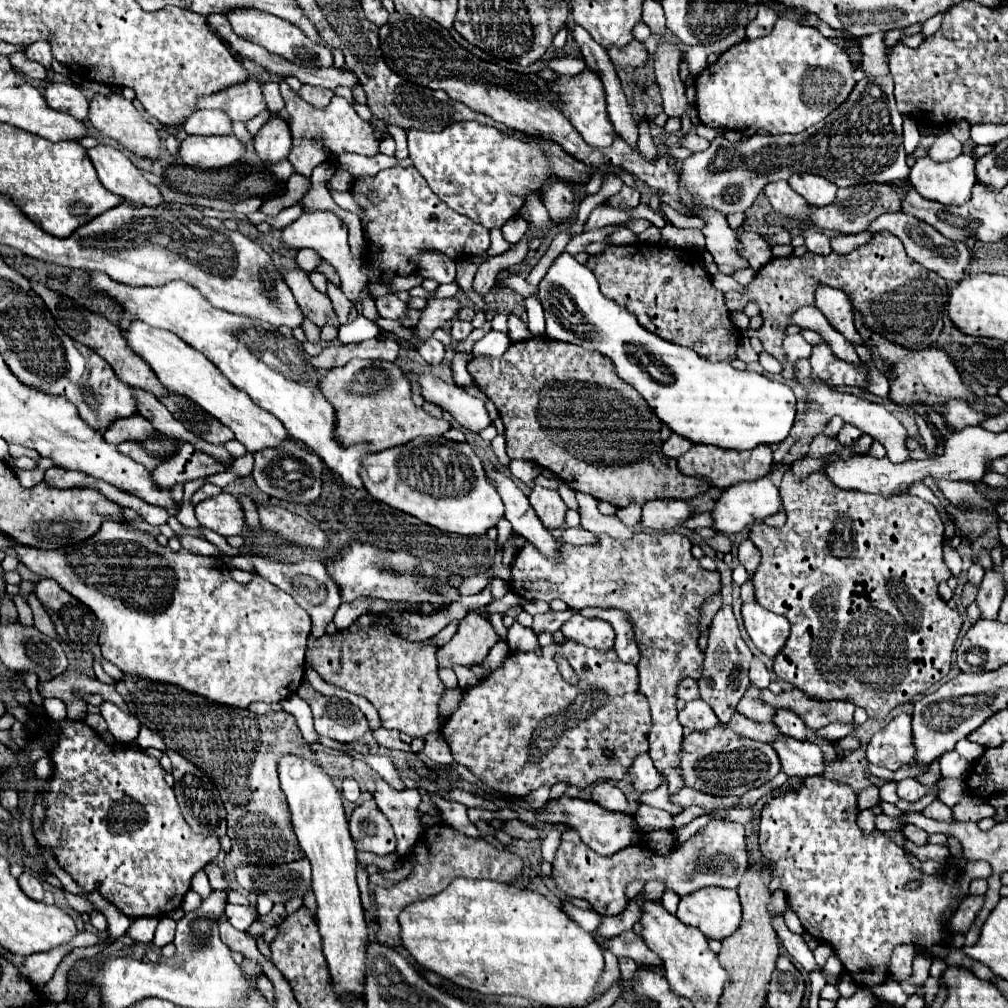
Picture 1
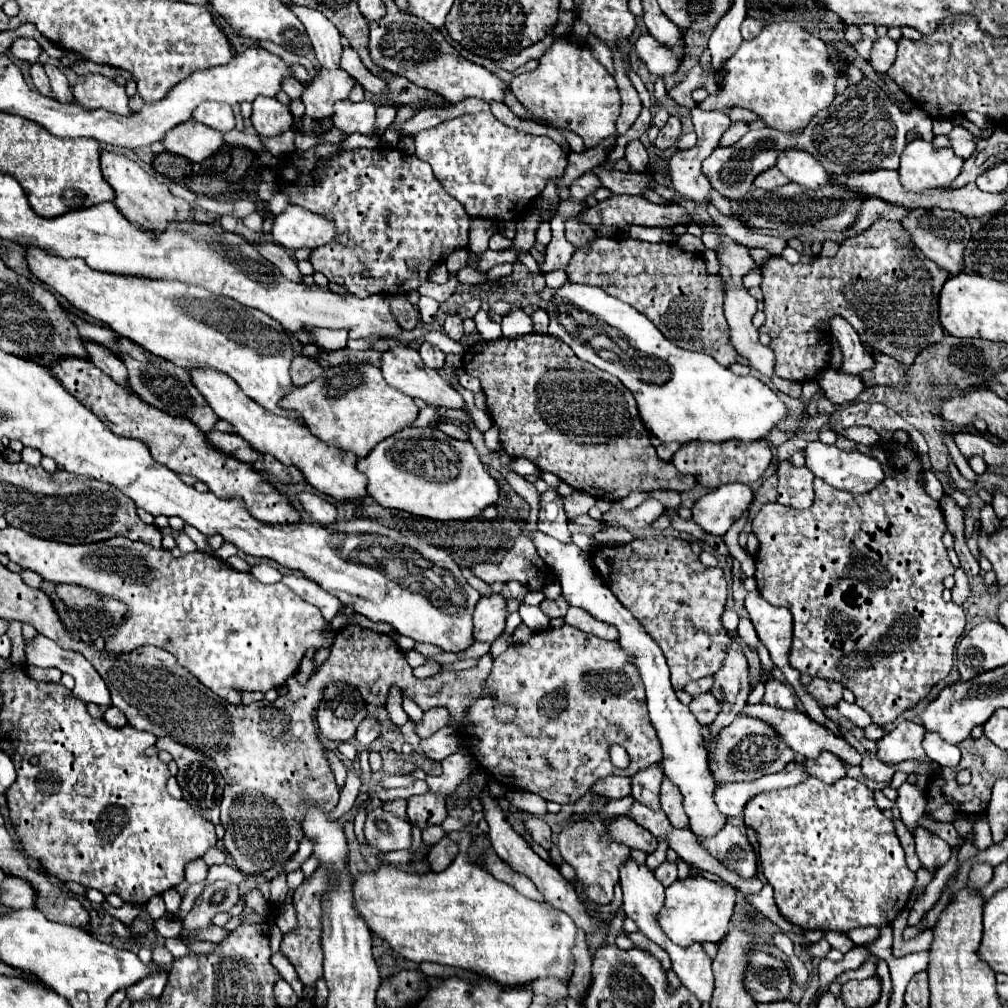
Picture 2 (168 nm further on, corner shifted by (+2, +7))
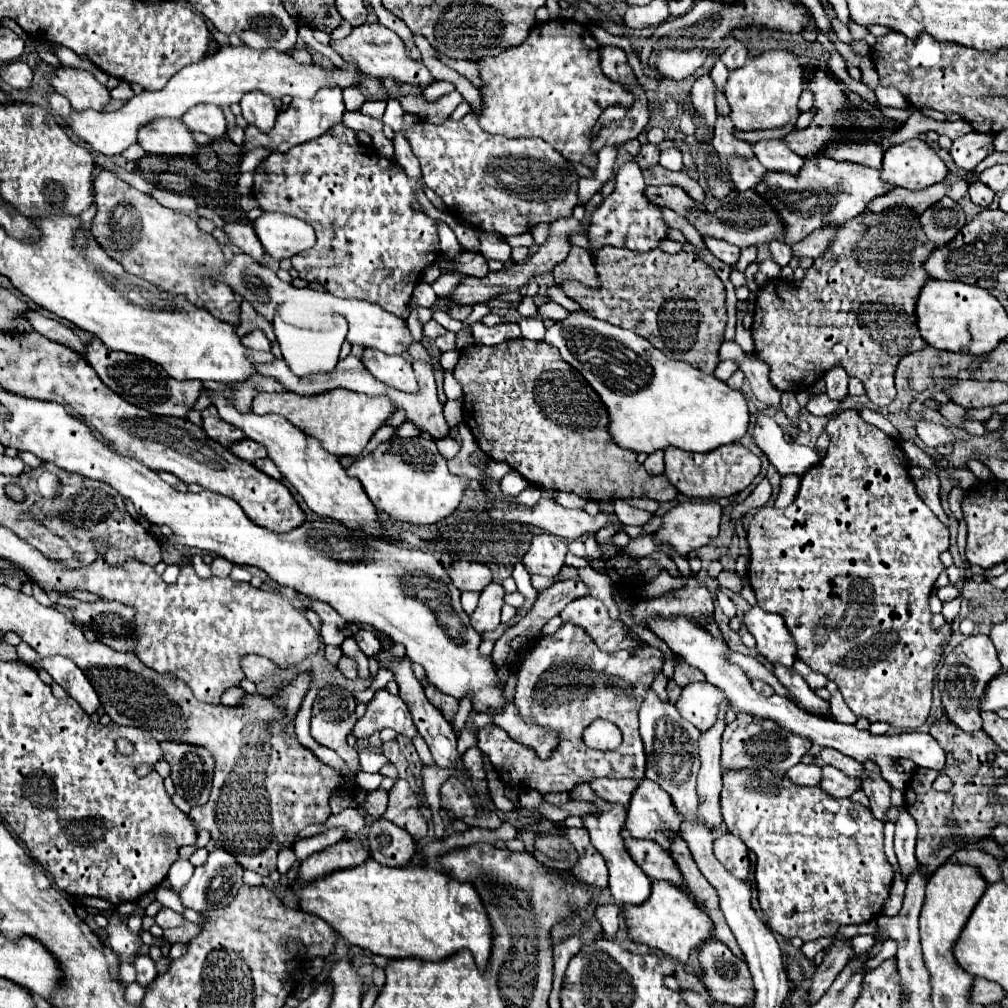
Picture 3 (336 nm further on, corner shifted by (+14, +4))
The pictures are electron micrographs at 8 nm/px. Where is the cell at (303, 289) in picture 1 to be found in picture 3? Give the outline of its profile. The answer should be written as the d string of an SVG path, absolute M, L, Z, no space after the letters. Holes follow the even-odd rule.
M232 222L232 224L228 224L228 226L224 228L224 232L226 232L226 236L230 238L230 242L236 244L244 254L248 254L248 256L252 256L256 262L264 264L266 252L264 252L264 248L262 248L262 244L260 244L260 240L258 240L258 236L256 236L252 224Z

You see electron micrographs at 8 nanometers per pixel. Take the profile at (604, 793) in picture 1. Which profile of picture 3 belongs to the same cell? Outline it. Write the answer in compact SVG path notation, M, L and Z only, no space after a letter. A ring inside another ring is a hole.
M594 778L588 782L590 788L604 798L606 802L618 802L622 806L628 806L632 790L640 784L636 780L610 780L610 778Z

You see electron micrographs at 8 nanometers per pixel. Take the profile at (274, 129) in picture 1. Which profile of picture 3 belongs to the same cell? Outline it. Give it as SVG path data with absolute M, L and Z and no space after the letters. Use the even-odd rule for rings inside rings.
M252 92L240 100L240 106L242 106L242 116L246 124L256 126L260 132L270 132L274 128L278 108L274 106L272 98L260 92Z

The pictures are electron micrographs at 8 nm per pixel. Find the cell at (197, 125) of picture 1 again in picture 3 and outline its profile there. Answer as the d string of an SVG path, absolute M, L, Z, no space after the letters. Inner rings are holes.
M194 106L182 116L182 122L192 132L202 132L212 140L222 138L226 132L226 120L218 106Z

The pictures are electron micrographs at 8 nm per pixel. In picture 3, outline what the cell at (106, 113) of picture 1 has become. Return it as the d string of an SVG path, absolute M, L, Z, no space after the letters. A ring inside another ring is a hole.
M58 68L50 76L52 88L70 100L74 110L102 110L110 102L110 90L90 72L76 68Z

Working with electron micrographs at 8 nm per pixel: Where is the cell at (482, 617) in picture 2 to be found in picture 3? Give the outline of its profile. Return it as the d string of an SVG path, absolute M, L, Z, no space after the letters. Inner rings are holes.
M488 584L480 592L480 602L470 614L470 624L478 634L492 632L500 626L500 608L504 606L504 588L500 584Z

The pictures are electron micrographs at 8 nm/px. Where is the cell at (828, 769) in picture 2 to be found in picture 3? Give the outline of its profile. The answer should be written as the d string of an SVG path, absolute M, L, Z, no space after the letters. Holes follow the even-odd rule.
M822 766L822 780L818 786L832 798L846 798L860 788L860 780L846 776L834 766Z

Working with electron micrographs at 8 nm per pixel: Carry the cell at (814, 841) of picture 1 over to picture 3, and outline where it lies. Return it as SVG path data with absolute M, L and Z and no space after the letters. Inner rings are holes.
M728 772L722 778L724 788L722 788L722 816L726 822L726 828L730 834L738 836L754 854L756 854L756 886L758 886L758 902L762 912L768 916L768 928L772 932L778 932L786 938L802 938L804 942L816 940L820 936L834 936L838 932L840 926L848 926L848 924L864 924L868 920L874 920L882 914L884 902L890 896L890 888L892 888L892 876L894 876L894 868L888 862L886 854L884 854L884 834L882 834L882 822L876 820L872 816L872 812L868 808L864 808L862 804L850 800L850 798L832 798L828 794L824 794L818 786L796 786L792 782L788 782L788 778L784 778L784 774L768 774L768 772Z

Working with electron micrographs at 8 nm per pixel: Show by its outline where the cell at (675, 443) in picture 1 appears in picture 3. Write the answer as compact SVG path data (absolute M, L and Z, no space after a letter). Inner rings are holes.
M656 450L656 452L648 454L648 458L644 462L644 468L648 472L652 472L652 474L658 474L658 472L662 474L664 472L664 452L662 450Z

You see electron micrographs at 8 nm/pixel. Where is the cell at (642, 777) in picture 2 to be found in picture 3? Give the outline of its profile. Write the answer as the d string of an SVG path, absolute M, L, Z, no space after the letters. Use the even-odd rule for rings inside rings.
M644 778L632 792L626 828L632 838L648 838L668 850L668 838L664 838L662 834L662 824L668 824L678 832L680 814L672 810L672 800L668 798L668 794L660 790L656 782Z

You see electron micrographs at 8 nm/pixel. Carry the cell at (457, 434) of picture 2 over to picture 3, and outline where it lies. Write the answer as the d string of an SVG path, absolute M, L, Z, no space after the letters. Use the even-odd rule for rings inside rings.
M442 436L442 438L436 438L436 446L438 446L438 450L440 450L440 454L444 456L444 458L454 458L458 452L460 452L460 444L452 438L452 436Z

